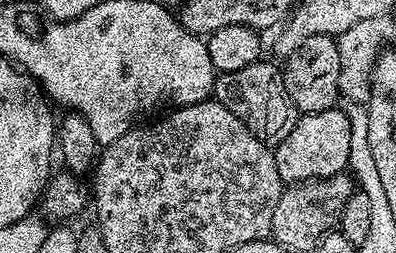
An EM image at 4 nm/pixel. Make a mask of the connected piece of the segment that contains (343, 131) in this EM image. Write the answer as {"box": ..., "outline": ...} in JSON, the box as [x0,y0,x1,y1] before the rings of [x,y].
{"box":[273,106,351,185],"outline":[[[334,106],[322,112],[306,112],[294,123],[287,138],[276,141],[273,148],[279,178],[286,185],[304,180],[322,180],[340,176],[348,169],[351,154],[351,122],[348,111]]]}

